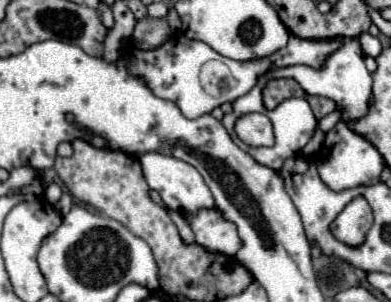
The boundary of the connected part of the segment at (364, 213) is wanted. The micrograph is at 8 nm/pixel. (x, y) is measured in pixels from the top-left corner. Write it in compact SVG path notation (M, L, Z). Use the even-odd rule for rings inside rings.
M359 195L331 223L331 233L347 245L359 245L363 243L363 237L371 227L371 221L371 209L367 201Z

